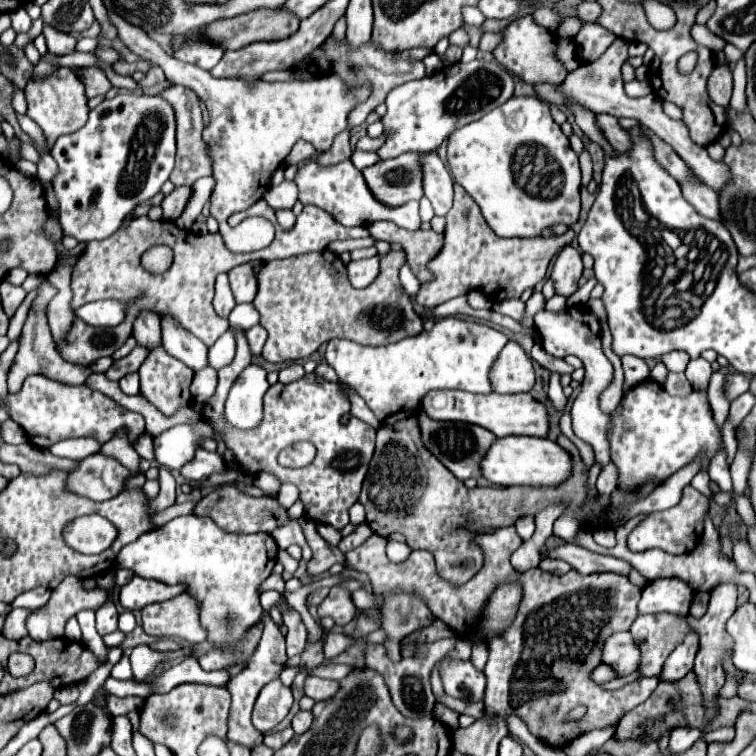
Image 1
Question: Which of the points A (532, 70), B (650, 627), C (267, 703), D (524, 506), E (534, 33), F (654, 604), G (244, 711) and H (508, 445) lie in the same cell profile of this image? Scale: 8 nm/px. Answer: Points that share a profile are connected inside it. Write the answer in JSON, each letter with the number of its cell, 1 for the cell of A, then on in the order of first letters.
{"A":1,"B":2,"C":3,"D":4,"E":1,"F":5,"G":6,"H":7}

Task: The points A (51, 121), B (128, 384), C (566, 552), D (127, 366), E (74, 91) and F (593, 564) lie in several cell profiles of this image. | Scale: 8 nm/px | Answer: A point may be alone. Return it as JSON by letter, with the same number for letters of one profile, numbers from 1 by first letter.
{"A":1,"B":2,"C":3,"D":4,"E":1,"F":3}

